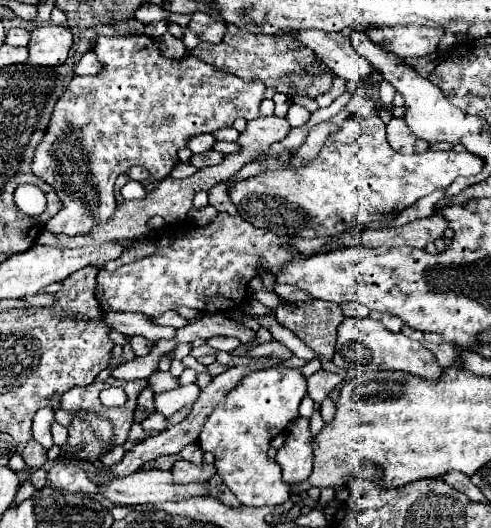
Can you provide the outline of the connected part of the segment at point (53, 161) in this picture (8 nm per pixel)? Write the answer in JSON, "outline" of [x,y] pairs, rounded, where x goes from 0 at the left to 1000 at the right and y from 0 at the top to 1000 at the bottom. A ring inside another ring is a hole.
{"outline":[[[299,66],[198,70],[189,97],[214,123],[214,134],[193,146],[157,142],[145,150],[108,206],[104,241],[96,241],[96,252],[75,275],[63,309],[63,324],[100,347],[128,384],[128,396],[92,422],[92,434],[112,445],[177,441],[177,434],[193,430],[206,415],[226,411],[226,403],[234,403],[234,339],[246,328],[259,328],[267,313],[295,316],[316,343],[328,343],[365,309],[360,286],[381,278],[385,259],[470,241],[483,222],[503,229],[523,225],[527,195],[540,172],[532,153],[491,153],[487,146],[442,134],[434,123],[413,119],[393,104],[344,112],[320,97],[316,74]]]}

